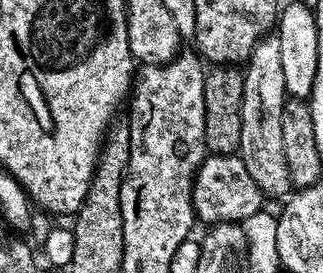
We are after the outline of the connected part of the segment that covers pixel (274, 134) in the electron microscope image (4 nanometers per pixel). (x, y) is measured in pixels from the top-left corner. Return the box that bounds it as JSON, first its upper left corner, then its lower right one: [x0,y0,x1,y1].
[240,34,292,196]

